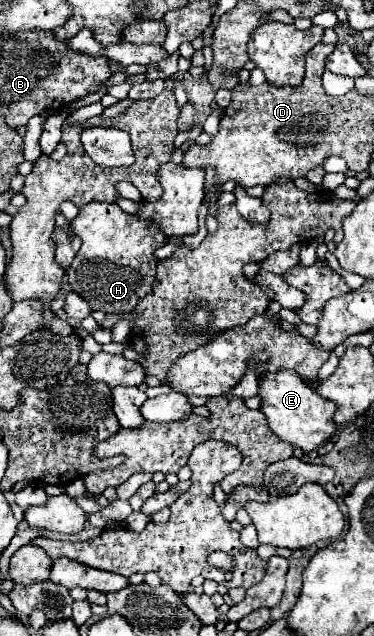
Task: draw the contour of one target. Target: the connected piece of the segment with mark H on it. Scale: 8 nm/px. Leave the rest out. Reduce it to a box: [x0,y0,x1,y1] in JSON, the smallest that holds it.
[68,203,166,313]

